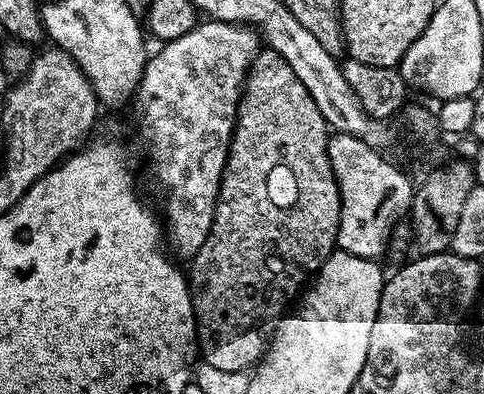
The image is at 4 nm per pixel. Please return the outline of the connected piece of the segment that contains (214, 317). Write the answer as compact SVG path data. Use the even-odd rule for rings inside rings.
M272 49L258 50L253 64L249 66L249 74L245 77L245 85L241 93L241 103L237 106L237 124L233 130L233 140L229 146L229 156L225 162L225 172L221 175L221 188L217 194L217 208L213 214L213 224L207 233L207 241L203 241L203 249L193 256L187 267L189 293L193 297L193 315L197 319L197 342L200 358L207 365L215 365L215 369L228 371L249 371L264 355L271 336L286 314L289 302L298 298L299 292L316 276L327 257L337 247L337 230L339 229L339 213L341 198L339 185L335 181L335 173L331 169L331 161L327 157L327 145L331 128L325 122L323 113L319 113L319 105L315 105L311 93L307 93L303 81L295 77L295 69L283 61L283 57Z

